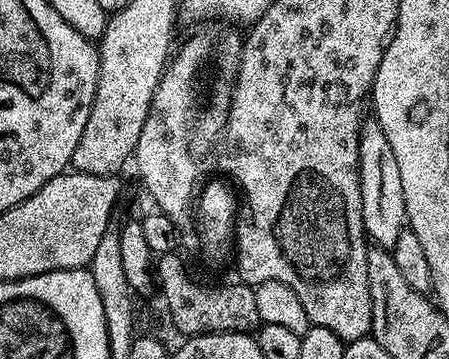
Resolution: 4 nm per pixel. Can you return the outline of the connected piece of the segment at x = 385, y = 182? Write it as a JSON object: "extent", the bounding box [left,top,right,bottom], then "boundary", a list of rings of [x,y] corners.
{"extent":[358,121,407,249],"boundary":[[[366,121],[362,124],[358,172],[362,186],[360,205],[366,238],[375,247],[393,249],[396,237],[400,237],[400,233],[407,226],[404,189],[400,186],[400,169],[396,165],[396,156],[388,145],[388,137],[384,137],[384,129],[380,129],[376,121]]]}

